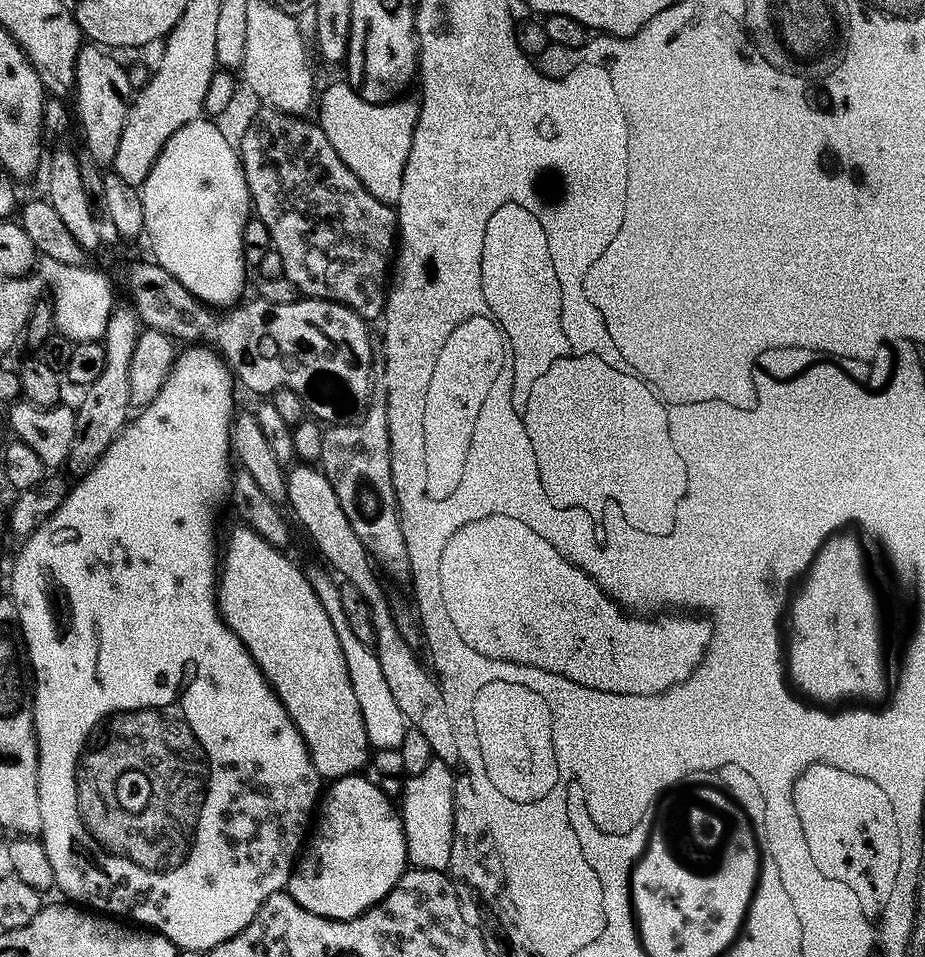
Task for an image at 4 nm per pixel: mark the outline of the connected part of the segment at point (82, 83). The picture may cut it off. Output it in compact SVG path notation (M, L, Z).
M81 45L76 59L76 116L80 119L80 128L84 131L82 148L90 152L99 166L110 166L118 151L123 126L126 124L129 103L134 96L132 80L119 62L110 57L99 45Z

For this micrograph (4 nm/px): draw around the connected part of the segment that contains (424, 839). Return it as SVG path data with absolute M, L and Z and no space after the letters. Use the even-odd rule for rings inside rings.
M433 758L422 774L405 779L404 793L398 796L398 811L404 821L409 861L417 868L445 871L450 862L450 846L454 842L454 794L456 780L453 769Z

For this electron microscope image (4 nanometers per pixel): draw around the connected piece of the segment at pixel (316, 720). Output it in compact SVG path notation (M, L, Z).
M239 526L228 536L228 545L222 548L222 563L218 568L218 603L220 617L238 634L254 662L262 670L273 690L278 694L282 706L290 714L294 726L302 734L308 747L316 772L329 781L342 776L359 773L364 763L370 760L370 745L366 726L363 725L362 710L347 673L346 658L343 657L334 626L323 609L322 602L311 586L306 572L287 555L287 551L274 547L254 529Z

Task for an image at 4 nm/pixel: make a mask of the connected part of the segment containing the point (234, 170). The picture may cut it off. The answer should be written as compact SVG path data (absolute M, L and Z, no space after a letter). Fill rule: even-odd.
M199 118L192 120L186 125L182 125L177 132L165 142L161 152L157 156L157 160L153 164L153 168L149 172L149 176L143 182L140 188L140 197L142 198L142 210L144 211L144 231L146 233L146 241L152 247L151 259L155 263L160 264L169 274L173 275L190 292L197 297L201 303L209 306L215 306L217 309L224 310L229 306L235 305L238 298L244 292L244 288L240 284L236 284L244 276L246 265L244 263L244 224L250 219L250 197L248 195L248 183L244 177L244 167L240 165L240 157L237 149L230 141L224 137L225 129L220 127L211 119Z

